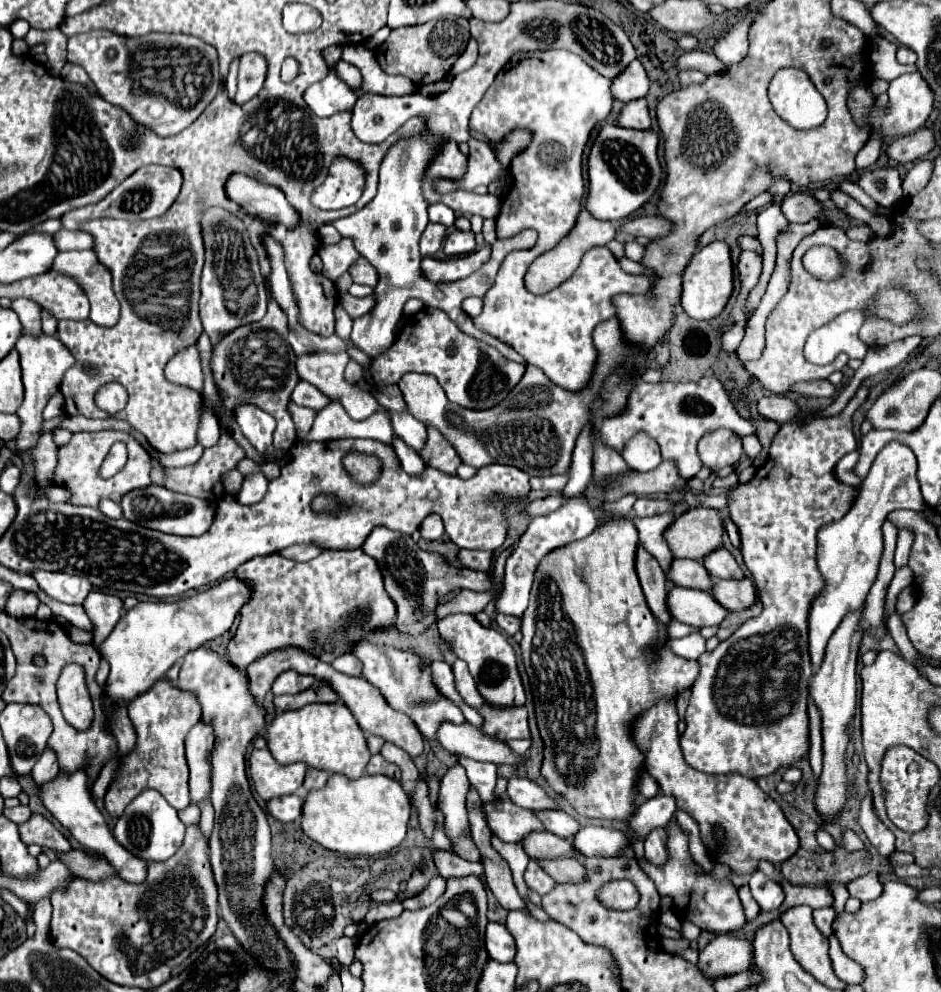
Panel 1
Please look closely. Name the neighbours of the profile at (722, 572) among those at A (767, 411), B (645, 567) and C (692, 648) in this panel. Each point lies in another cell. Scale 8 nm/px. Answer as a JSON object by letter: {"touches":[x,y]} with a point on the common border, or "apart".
{"A":"apart","B":"apart","C":"apart"}

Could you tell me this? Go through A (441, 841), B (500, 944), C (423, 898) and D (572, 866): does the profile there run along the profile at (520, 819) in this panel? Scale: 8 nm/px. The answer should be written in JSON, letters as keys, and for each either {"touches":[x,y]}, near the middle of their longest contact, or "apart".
{"A":"apart","B":"apart","C":"apart","D":"apart"}

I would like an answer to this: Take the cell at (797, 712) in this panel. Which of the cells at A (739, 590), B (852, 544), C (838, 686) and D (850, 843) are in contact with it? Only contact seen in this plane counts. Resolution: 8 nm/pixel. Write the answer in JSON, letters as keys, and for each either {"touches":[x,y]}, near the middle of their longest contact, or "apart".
{"A":{"touches":[755,587]},"B":{"touches":[822,575]},"C":{"touches":[809,682]},"D":"apart"}

